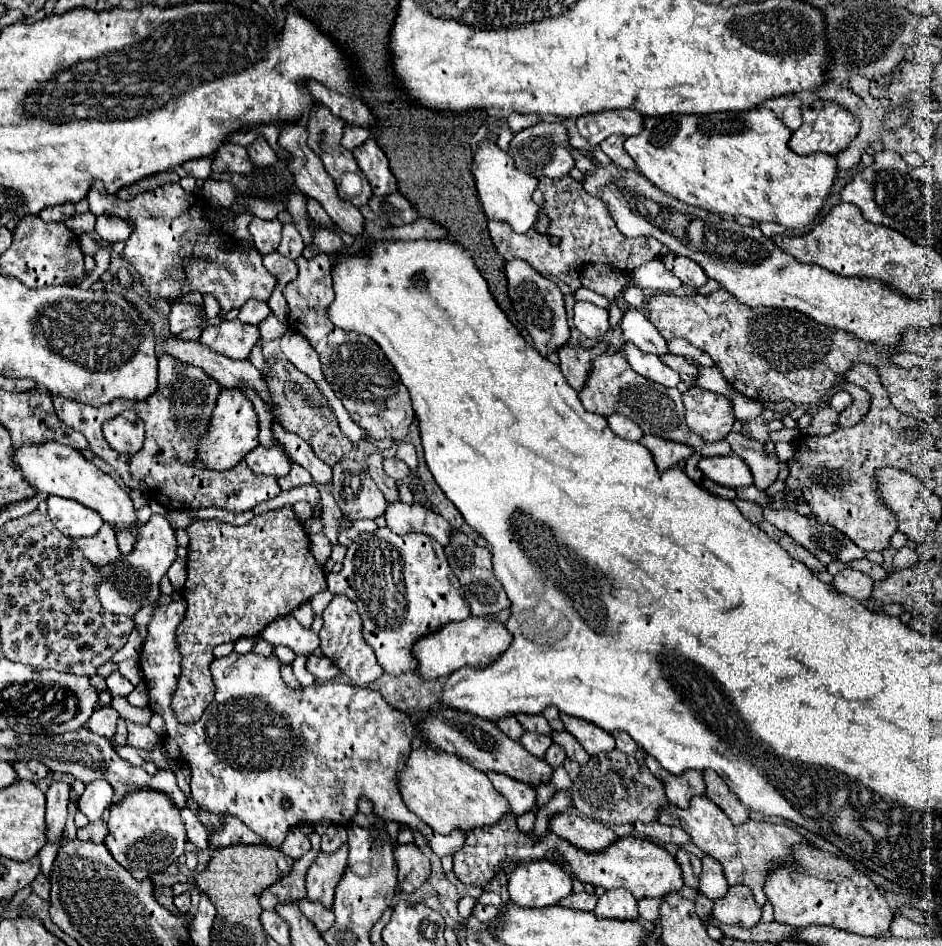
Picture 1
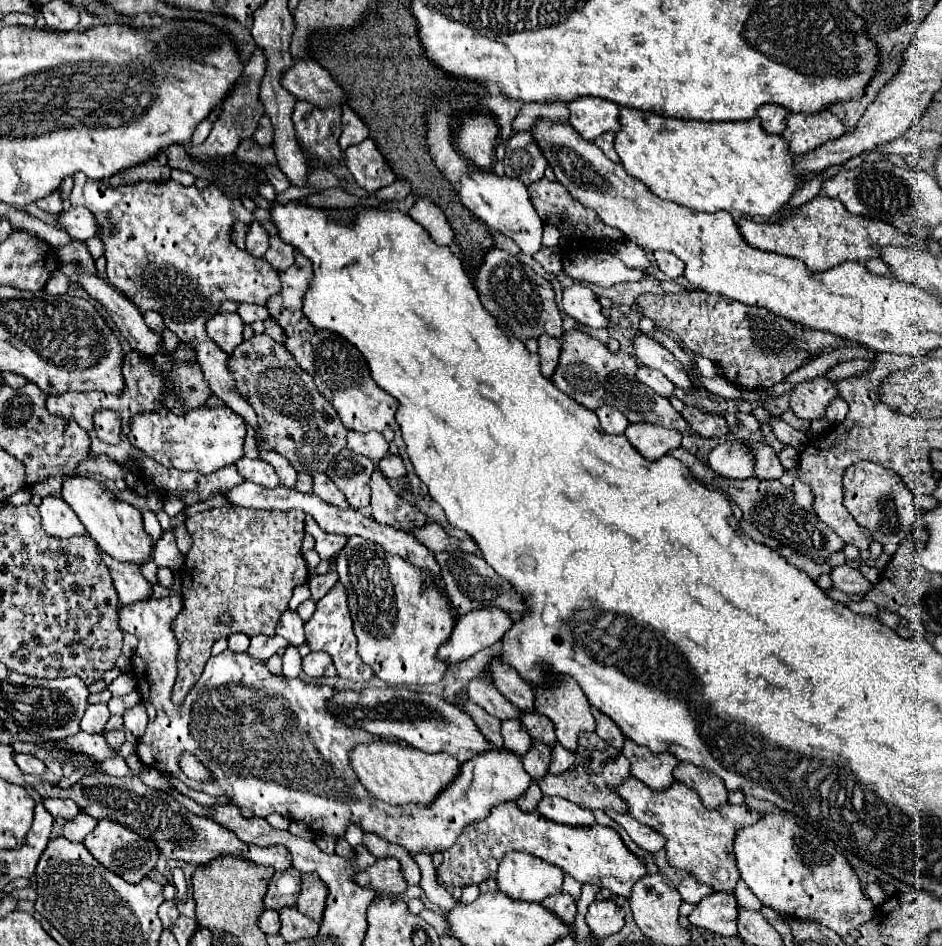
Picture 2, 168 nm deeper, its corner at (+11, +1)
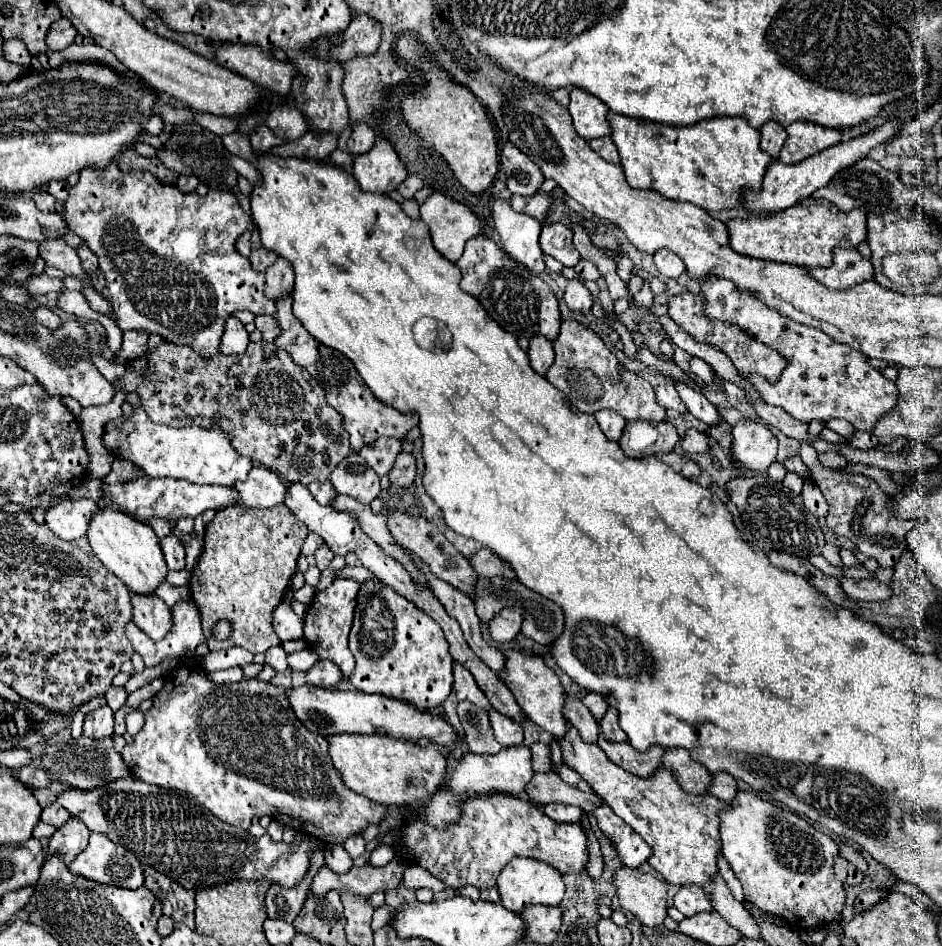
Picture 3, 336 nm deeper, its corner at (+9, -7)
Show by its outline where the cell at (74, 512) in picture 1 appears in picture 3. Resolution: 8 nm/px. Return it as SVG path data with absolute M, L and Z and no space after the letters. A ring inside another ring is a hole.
M65 500L59 506L47 510L45 524L61 540L75 540L85 536L87 522L95 508L99 506L93 500Z

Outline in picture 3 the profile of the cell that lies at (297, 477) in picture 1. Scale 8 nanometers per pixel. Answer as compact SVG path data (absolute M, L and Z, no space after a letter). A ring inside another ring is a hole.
M311 482L307 488L309 488L311 496L313 496L319 504L325 504L325 506L331 504L331 498L335 498L335 494L337 494L331 482L323 482L323 484L321 484L321 482L319 482L319 484L317 484L317 482Z

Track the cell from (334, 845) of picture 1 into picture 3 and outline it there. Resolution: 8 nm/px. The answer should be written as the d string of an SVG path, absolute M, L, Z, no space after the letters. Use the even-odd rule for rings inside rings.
M327 846L325 848L325 864L337 874L345 874L347 870L351 870L353 860L349 858L349 854L345 852L343 846Z

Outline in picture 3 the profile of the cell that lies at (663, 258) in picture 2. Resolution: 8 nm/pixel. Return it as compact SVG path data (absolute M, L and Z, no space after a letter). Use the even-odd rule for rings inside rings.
M657 250L653 260L655 260L655 266L657 266L659 274L663 274L667 278L679 278L685 272L685 266L683 266L681 258L671 254L671 250Z

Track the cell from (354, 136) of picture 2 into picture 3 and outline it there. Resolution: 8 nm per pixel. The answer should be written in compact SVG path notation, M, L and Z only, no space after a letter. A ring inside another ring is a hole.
M363 122L353 124L353 132L351 132L349 140L347 140L349 154L363 154L373 144L375 144L375 132L367 124L363 124Z

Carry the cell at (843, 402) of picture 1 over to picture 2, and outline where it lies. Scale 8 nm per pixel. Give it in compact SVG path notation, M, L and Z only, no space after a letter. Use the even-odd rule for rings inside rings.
M835 398L829 406L827 406L827 412L825 412L825 418L831 422L831 424L839 424L845 420L847 416L847 402L843 398Z

